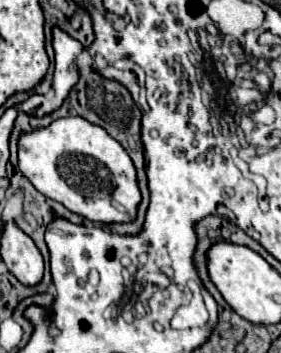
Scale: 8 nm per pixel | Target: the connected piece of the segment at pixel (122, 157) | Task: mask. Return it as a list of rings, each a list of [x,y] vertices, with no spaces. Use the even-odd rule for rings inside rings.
[[[65,116],[53,120],[45,128],[35,128],[31,132],[25,132],[17,140],[17,158],[19,158],[19,170],[23,176],[47,198],[61,202],[71,212],[91,220],[91,222],[129,222],[135,218],[135,208],[141,200],[135,166],[129,158],[129,154],[123,150],[123,146],[117,140],[111,140],[103,128],[97,124],[91,124],[89,120],[83,120],[81,116]]]

